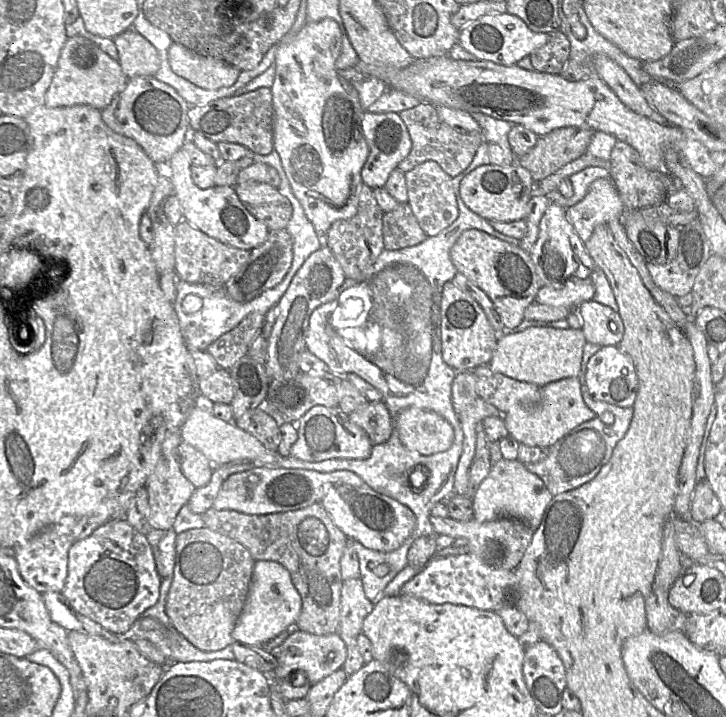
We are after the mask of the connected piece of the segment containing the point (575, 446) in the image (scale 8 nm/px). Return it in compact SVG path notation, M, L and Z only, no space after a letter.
M586 343L583 351L583 358L581 363L581 372L578 375L578 378L581 381L581 393L586 406L594 413L594 417L582 424L578 425L562 438L560 438L556 443L549 447L548 456L537 463L528 463L524 464L531 473L537 475L546 485L549 492L556 496L558 494L576 489L581 485L590 482L596 477L601 468L610 460L613 450L616 444L625 436L631 420L633 418L633 408L622 408L607 402L594 400L585 385L584 375L586 371L586 366L590 358L601 348L602 346Z

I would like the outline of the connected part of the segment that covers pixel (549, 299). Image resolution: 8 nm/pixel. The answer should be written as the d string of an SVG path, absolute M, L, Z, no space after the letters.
M592 278L568 280L561 289L540 287L536 301L551 307L566 307L576 310L582 303L593 299L595 285Z

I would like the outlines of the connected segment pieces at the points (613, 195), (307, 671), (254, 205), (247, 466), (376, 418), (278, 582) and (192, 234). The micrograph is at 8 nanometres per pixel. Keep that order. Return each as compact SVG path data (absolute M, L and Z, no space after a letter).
M601 178L590 185L583 200L566 209L566 215L581 241L586 243L596 226L623 217L625 210L612 180Z
M294 628L275 652L277 666L270 675L281 681L291 673L304 673L306 681L313 685L342 668L346 650L345 640L339 633L316 635Z
M237 183L234 190L248 212L270 231L287 228L292 206L277 188L266 183Z
M237 461L230 464L217 466L209 482L200 488L196 488L187 505L196 514L204 514L213 506L213 502L221 489L223 482L231 475L258 468L253 461Z
M383 401L366 402L349 419L367 433L373 446L386 442L393 433L393 417Z
M255 561L250 588L232 631L232 638L234 641L261 646L262 643L278 634L293 628L301 612L301 607L300 594L293 585L287 569L275 561Z
M185 220L175 226L174 239L174 270L180 280L189 283L224 287L224 284L248 262L250 257L250 251L225 245Z

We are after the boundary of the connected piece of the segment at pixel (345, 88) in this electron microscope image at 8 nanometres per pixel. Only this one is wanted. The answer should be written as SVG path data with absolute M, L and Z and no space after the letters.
M334 20L307 22L294 38L276 45L275 77L270 88L274 110L274 150L281 159L293 194L320 236L325 236L334 222L356 215L363 185L361 171L369 154L362 133L366 111L361 107L356 88L336 68L341 47L341 32Z

